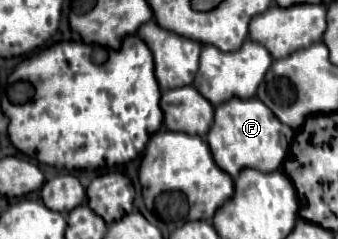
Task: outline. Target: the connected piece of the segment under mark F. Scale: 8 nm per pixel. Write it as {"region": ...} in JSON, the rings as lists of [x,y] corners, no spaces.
{"region":[[[233,97],[221,105],[215,107],[215,121],[207,133],[207,143],[213,153],[213,161],[229,173],[231,177],[237,177],[237,173],[245,167],[261,169],[261,171],[277,171],[283,161],[285,153],[289,151],[289,145],[293,143],[293,129],[289,129],[285,123],[277,121],[273,117],[271,109],[253,99],[239,99]]]}

